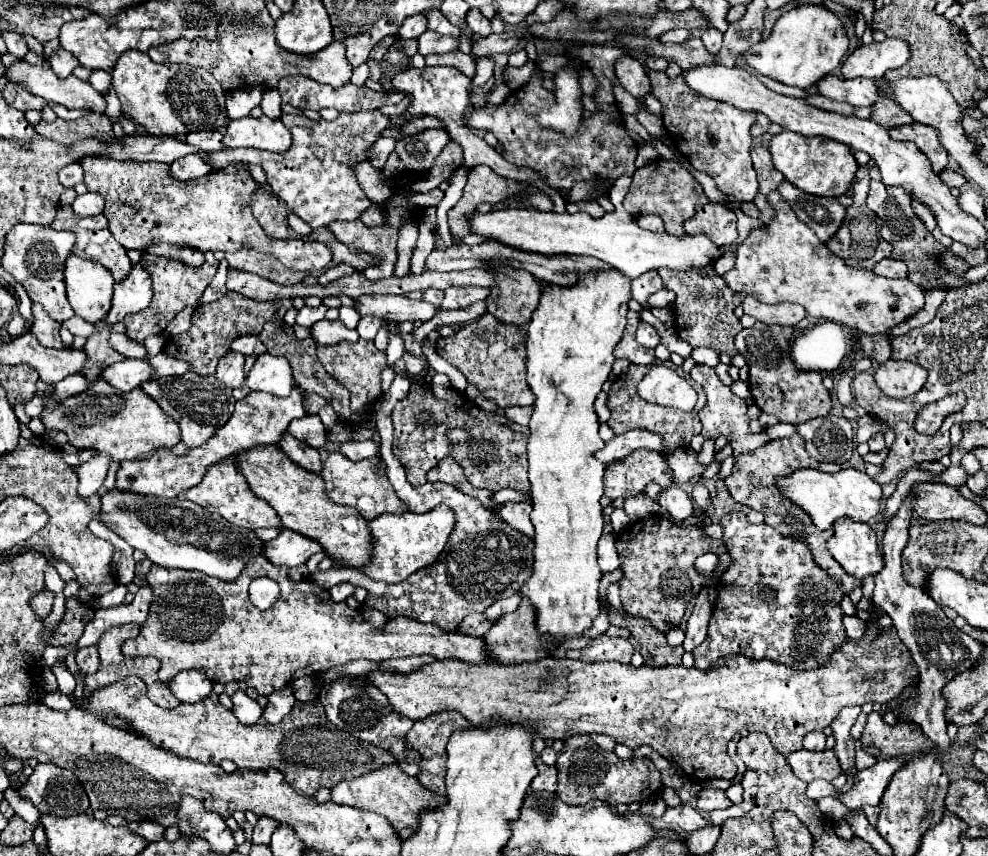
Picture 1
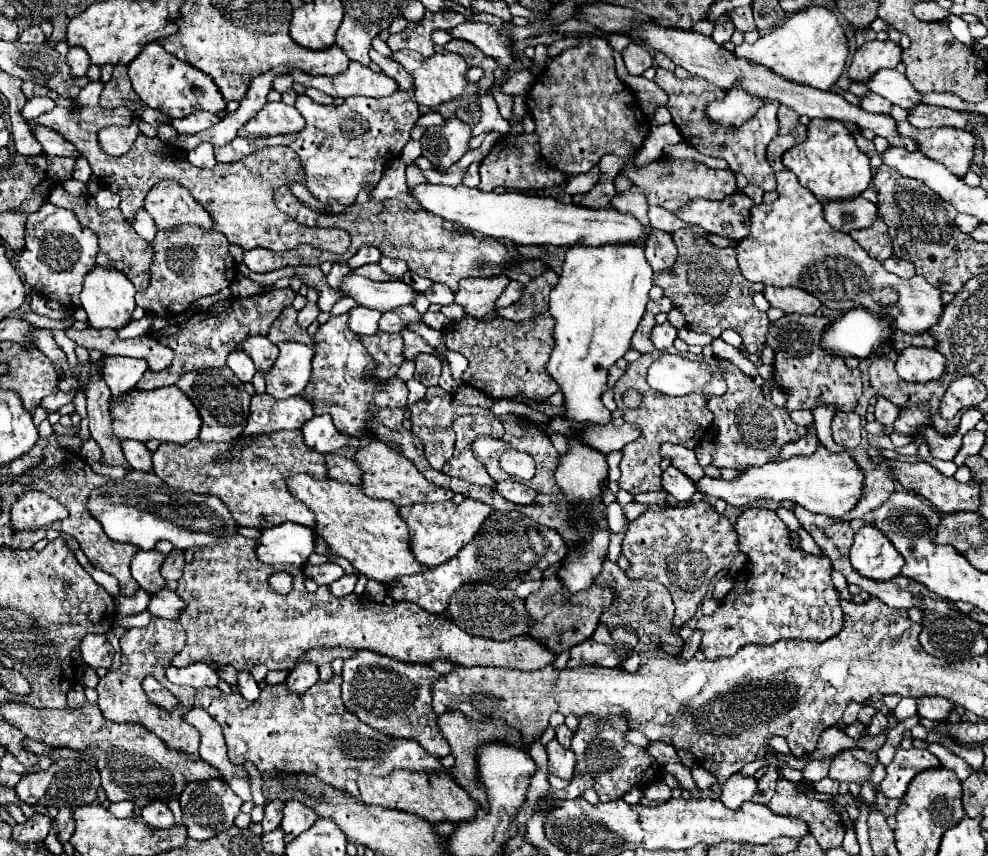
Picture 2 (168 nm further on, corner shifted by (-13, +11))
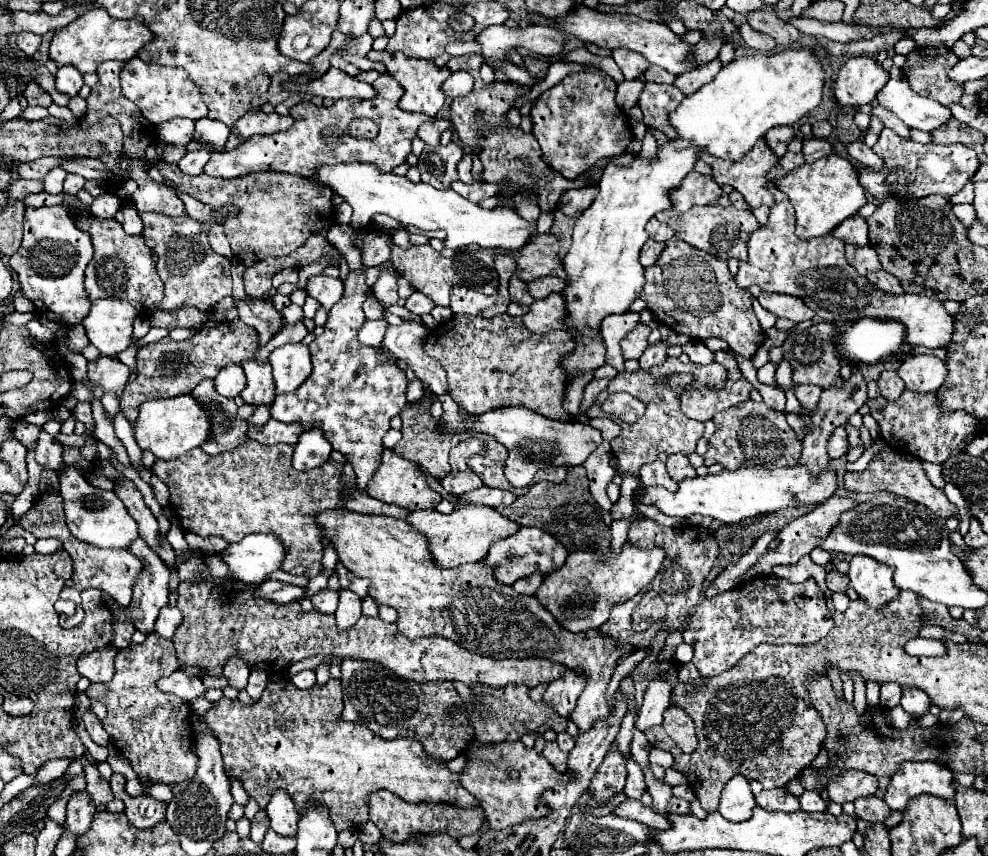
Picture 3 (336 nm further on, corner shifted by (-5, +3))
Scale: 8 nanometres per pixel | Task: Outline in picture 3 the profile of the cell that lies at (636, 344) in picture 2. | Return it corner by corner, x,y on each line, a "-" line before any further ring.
638,323
624,339
622,339
622,353
624,359
640,359
644,349
648,347
648,335
650,327
644,323

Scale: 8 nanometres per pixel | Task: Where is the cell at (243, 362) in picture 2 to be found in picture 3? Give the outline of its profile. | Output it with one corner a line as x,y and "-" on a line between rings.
228,365
224,367
218,377
214,379
214,387
220,395
224,397
236,397
242,393
244,389
244,383
246,383
246,377
244,377
244,371
240,365

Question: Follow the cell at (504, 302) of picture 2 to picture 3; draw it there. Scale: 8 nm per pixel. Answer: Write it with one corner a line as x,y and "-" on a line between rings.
516,275
510,277
510,299
514,303
522,303
522,305
532,305
534,303
534,299
532,299
532,295
528,291
528,285

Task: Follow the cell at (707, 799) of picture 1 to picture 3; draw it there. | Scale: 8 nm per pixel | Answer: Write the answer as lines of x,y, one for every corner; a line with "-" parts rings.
736,775
732,777
720,797
720,807
718,811
722,813
724,819
728,821
744,821
752,817
752,809
756,807
756,799
754,793
746,781
744,775

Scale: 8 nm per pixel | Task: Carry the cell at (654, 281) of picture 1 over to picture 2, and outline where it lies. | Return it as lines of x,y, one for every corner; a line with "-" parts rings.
652,231
650,239
646,241
646,261
654,271
670,269
676,261
676,245
670,233

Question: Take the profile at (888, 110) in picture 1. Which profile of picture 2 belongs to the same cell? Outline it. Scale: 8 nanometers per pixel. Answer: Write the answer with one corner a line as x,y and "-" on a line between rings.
916,105
912,111
908,111
908,121
918,127
958,127
958,129
968,129
966,127
966,115
962,111
952,111
946,107
936,107
936,105

